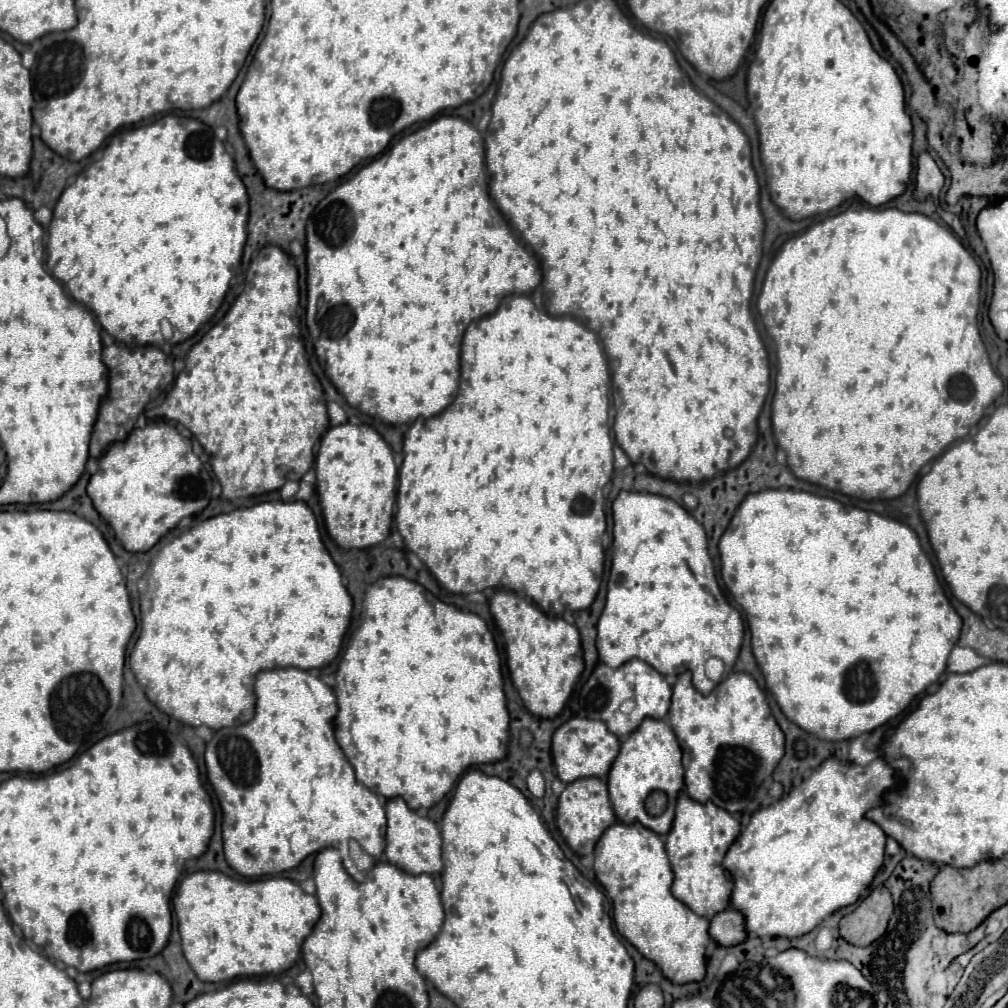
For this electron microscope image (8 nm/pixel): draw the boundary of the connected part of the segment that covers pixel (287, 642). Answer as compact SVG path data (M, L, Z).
M296 500L296 502L262 502L252 508L240 508L240 510L220 514L220 516L214 516L210 520L196 524L192 530L184 532L182 536L178 536L176 540L172 540L158 552L158 556L154 558L152 568L146 576L146 588L142 588L140 598L142 598L142 628L140 628L136 646L130 654L130 668L136 676L136 680L140 682L140 686L144 686L148 700L156 708L166 712L168 716L172 716L188 726L194 726L194 728L208 726L212 730L220 730L220 728L228 728L228 726L252 720L254 706L256 706L254 682L256 682L258 672L272 670L272 668L312 670L312 668L324 668L324 666L332 664L342 648L344 634L350 626L352 608L354 608L352 598L350 598L346 586L342 584L342 574L322 544L316 518L314 518L312 510L308 508L308 504L300 502L300 500Z

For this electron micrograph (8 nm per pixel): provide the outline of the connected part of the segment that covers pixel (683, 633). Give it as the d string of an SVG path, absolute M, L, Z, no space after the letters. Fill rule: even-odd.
M620 492L612 512L612 570L606 606L598 620L599 661L618 668L638 656L662 676L690 670L696 690L708 696L716 684L706 678L704 664L710 656L724 660L726 668L736 664L744 622L722 596L702 524L680 504L658 494Z

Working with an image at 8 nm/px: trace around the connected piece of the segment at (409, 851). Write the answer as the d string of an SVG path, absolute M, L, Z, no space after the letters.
M394 798L386 802L386 818L388 818L388 832L386 832L386 858L390 864L404 868L404 872L420 872L424 874L440 874L442 866L442 840L438 826L426 818L416 814L406 806L402 798Z

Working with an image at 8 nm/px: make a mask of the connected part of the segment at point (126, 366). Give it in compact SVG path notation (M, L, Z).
M120 344L106 346L102 352L102 360L110 370L110 392L102 400L98 422L92 432L90 442L90 456L100 458L112 444L124 442L128 434L136 428L138 416L144 412L148 402L152 398L158 398L160 392L166 392L166 388L172 384L172 356L164 354L156 346L146 348L126 348Z

